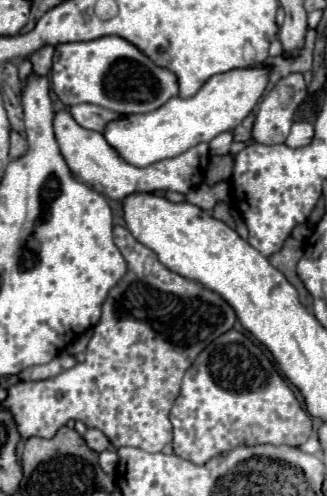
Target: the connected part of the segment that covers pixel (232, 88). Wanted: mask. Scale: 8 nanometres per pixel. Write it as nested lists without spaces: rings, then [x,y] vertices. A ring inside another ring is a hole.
[[[246,68],[216,74],[192,98],[184,100],[174,96],[168,100],[168,104],[164,104],[164,108],[158,108],[156,112],[146,112],[140,116],[118,116],[116,120],[110,120],[102,136],[124,162],[144,168],[154,162],[174,158],[200,142],[210,142],[214,136],[236,128],[252,112],[266,84],[268,68]]]

